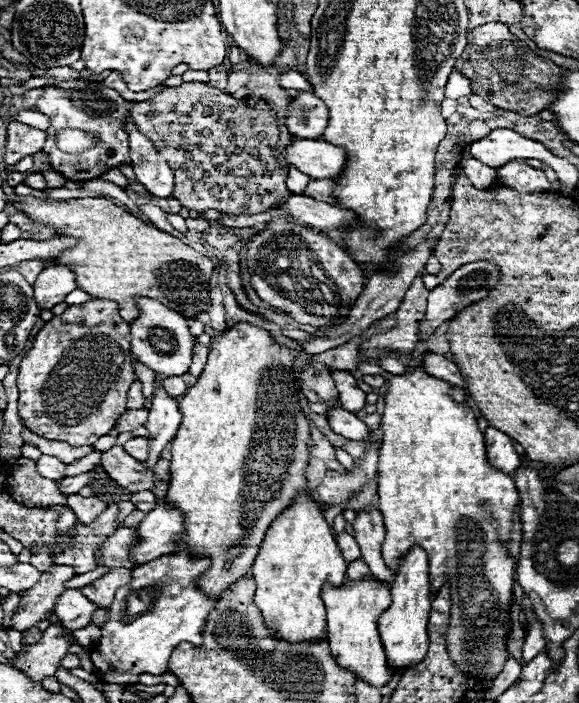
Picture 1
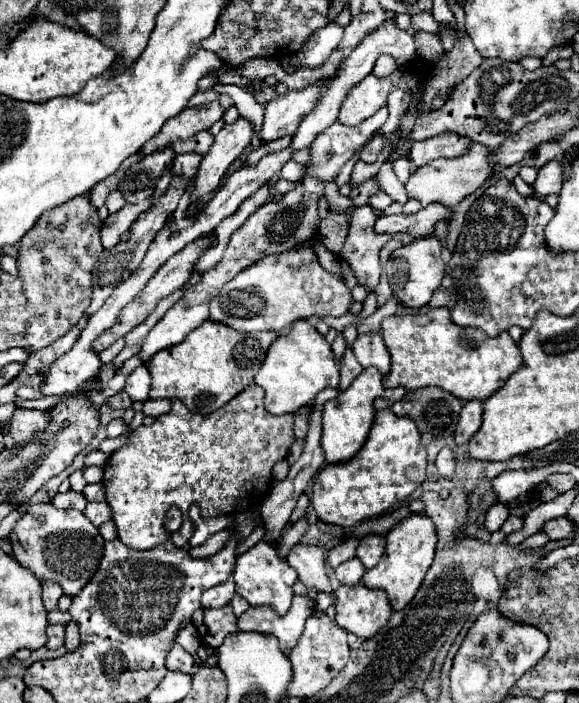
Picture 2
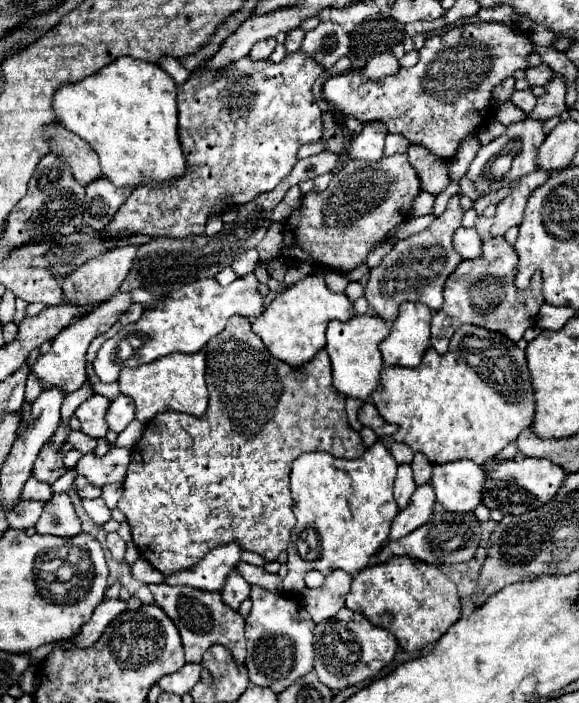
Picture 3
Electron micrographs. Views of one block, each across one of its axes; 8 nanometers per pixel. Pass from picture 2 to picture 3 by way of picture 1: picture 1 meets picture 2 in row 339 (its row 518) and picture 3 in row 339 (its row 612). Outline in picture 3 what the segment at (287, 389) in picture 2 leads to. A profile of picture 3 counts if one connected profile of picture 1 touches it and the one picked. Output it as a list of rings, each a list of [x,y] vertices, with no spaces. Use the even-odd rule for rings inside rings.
[[[310,274],[282,294],[278,294],[264,312],[252,322],[252,330],[262,338],[272,356],[284,360],[292,366],[306,364],[316,352],[320,352],[326,344],[326,326],[330,320],[350,320],[354,316],[352,302],[346,294],[336,294],[328,290],[326,280],[318,274]]]

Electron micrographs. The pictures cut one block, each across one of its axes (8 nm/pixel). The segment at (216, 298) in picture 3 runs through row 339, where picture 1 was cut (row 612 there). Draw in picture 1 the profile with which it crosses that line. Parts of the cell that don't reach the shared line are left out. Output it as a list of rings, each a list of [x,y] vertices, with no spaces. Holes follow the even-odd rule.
[[[188,552],[164,554],[148,564],[136,566],[132,570],[132,582],[122,586],[116,592],[114,602],[108,606],[108,622],[102,626],[102,638],[90,648],[90,660],[96,668],[96,674],[102,682],[130,686],[138,682],[138,676],[144,672],[164,674],[168,672],[170,652],[180,642],[202,644],[202,630],[208,614],[216,608],[218,598],[206,596],[196,580],[208,572],[208,556],[196,558]],[[136,596],[146,612],[126,618],[128,598]]]

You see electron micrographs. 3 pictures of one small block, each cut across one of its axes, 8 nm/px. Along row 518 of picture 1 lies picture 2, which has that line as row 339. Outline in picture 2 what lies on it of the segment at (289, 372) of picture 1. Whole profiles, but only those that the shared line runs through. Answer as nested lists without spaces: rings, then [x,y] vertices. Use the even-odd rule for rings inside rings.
[[[206,320],[180,344],[160,350],[148,362],[152,376],[150,398],[178,398],[190,412],[210,414],[240,394],[262,366],[276,332],[238,332],[224,324]]]

